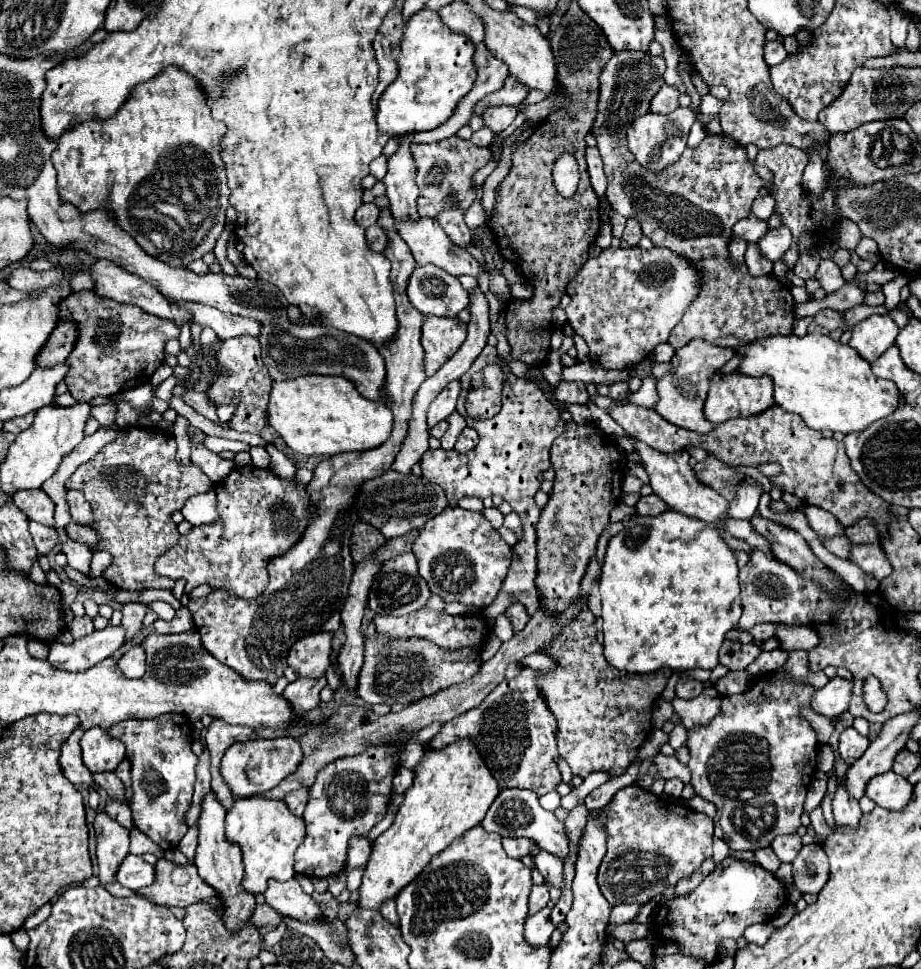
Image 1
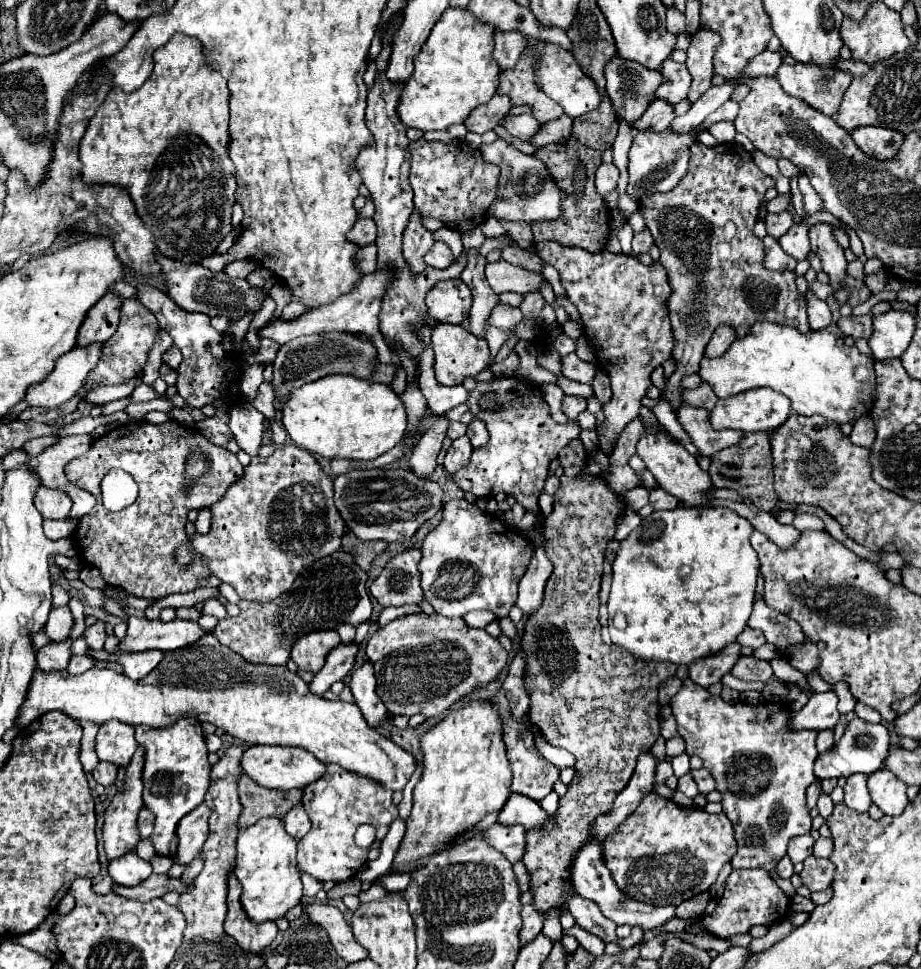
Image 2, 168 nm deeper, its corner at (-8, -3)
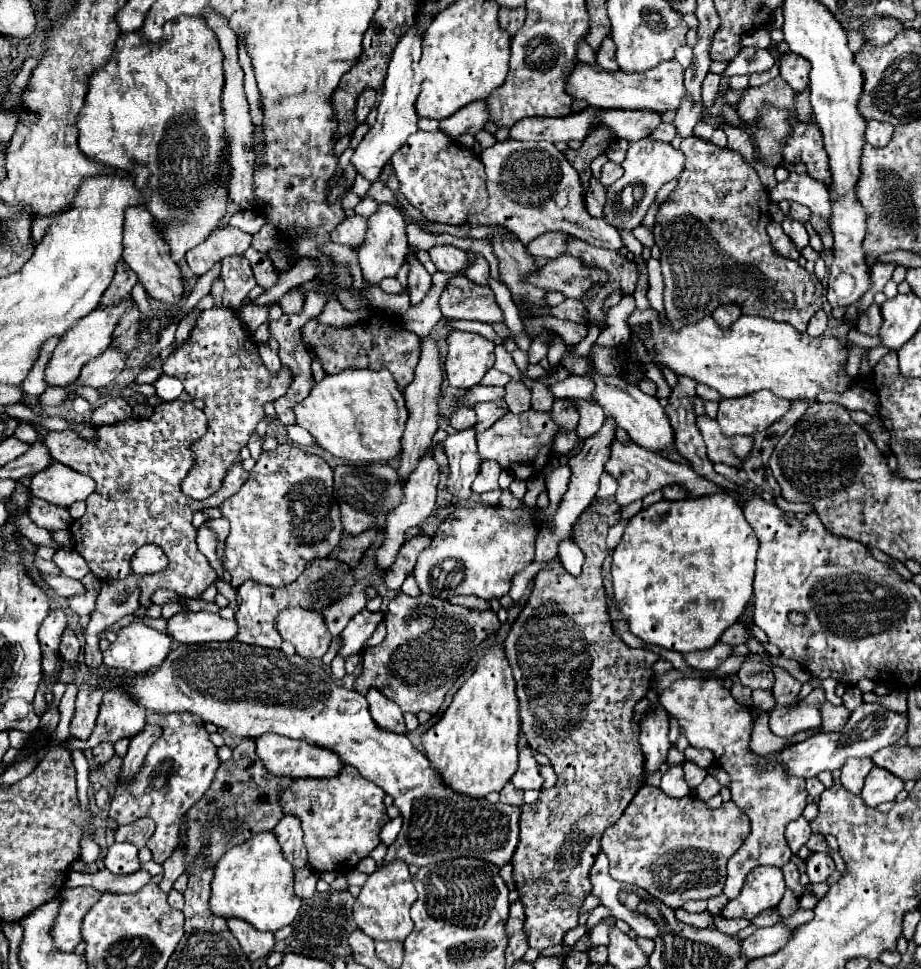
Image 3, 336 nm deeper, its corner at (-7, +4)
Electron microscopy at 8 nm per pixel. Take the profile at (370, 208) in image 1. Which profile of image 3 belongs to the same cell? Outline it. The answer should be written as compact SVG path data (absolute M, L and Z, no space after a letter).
M349 216L345 218L335 230L333 230L333 236L331 236L331 242L337 242L337 244L347 244L351 248L359 248L365 240L365 234L367 234L367 218L365 216Z

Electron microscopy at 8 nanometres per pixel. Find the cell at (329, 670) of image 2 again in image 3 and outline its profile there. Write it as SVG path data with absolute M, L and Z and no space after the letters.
M359 612L349 624L347 628L341 632L341 648L337 652L337 656L341 658L347 658L351 654L357 654L363 650L365 642L369 640L369 636L373 634L373 630L377 628L377 624L383 620L381 612Z

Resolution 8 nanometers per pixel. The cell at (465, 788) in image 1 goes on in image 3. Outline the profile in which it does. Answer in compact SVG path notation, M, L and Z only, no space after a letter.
M503 646L489 648L487 654L479 660L475 674L459 688L453 696L453 702L443 712L437 724L433 724L423 736L421 744L425 748L425 756L431 762L443 780L443 784L469 798L485 798L491 792L501 792L501 788L513 778L517 770L517 734L519 734L519 700L515 696L515 680L505 660Z

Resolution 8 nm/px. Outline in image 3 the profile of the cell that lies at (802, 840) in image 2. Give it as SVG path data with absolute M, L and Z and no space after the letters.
M803 816L787 824L785 838L787 838L789 848L791 848L793 854L797 854L801 846L805 846L805 842L809 840L809 836L811 836L811 826L809 826L809 822Z

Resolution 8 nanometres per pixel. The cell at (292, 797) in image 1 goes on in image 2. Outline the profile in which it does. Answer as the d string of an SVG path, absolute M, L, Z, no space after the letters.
M296 805L282 821L284 821L286 833L290 833L296 841L302 839L310 831L310 819L308 819L306 811L302 809L302 805Z

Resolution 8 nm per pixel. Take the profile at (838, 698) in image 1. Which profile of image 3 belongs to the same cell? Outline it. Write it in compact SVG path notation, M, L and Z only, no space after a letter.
M815 688L807 698L799 700L797 704L777 706L769 718L771 732L781 738L791 738L795 732L821 728L821 706L825 702L825 692L821 688Z

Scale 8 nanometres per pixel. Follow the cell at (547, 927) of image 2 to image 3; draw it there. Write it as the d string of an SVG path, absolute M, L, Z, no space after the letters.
M579 925L578 927L572 929L572 930L569 930L565 936L564 936L564 939L563 939L563 943L565 945L568 945L568 946L571 946L573 947L576 942L583 936L587 933L587 928L586 928L586 925Z

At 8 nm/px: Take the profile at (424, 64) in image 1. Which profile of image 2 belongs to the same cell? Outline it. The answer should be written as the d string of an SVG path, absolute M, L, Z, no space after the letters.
M448 7L434 25L422 51L416 55L416 71L404 85L398 115L406 127L422 131L446 129L454 123L464 123L468 113L482 103L488 103L496 89L500 67L492 57L494 29L490 23L476 23L466 9Z

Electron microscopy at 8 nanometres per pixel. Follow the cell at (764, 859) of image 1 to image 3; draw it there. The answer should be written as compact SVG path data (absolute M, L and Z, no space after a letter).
M787 862L781 870L783 870L783 874L785 874L787 886L795 892L795 896L801 896L801 894L803 894L803 886L799 884L799 872L797 872L797 866L795 866L793 862Z

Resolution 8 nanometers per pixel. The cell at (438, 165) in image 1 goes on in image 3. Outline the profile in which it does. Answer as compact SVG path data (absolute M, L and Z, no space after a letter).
M415 132L393 154L393 172L401 184L401 192L411 206L421 210L429 220L461 226L471 216L487 208L485 168L469 148L457 146L445 132Z

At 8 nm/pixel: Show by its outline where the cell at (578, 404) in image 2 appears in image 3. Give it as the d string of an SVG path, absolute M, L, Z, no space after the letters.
M557 398L553 402L551 416L557 424L561 424L561 430L573 430L579 424L579 412L577 404L571 398Z

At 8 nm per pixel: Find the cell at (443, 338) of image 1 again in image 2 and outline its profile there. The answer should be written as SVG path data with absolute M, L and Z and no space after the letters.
M440 323L432 331L432 343L434 343L434 351L436 351L436 363L434 363L436 379L442 385L448 385L448 387L460 385L466 377L476 377L490 363L488 343L484 339L478 339L470 331L466 331L462 325L446 325L446 323Z

